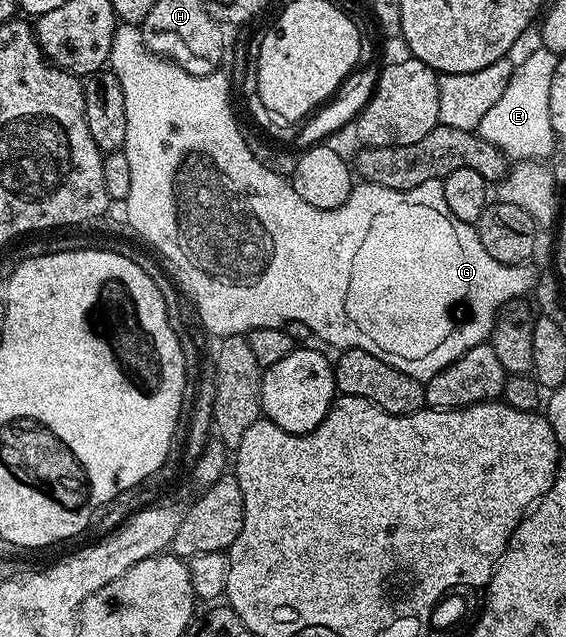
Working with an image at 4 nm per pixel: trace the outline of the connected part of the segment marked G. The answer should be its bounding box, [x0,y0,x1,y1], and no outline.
[108,25,537,381]

